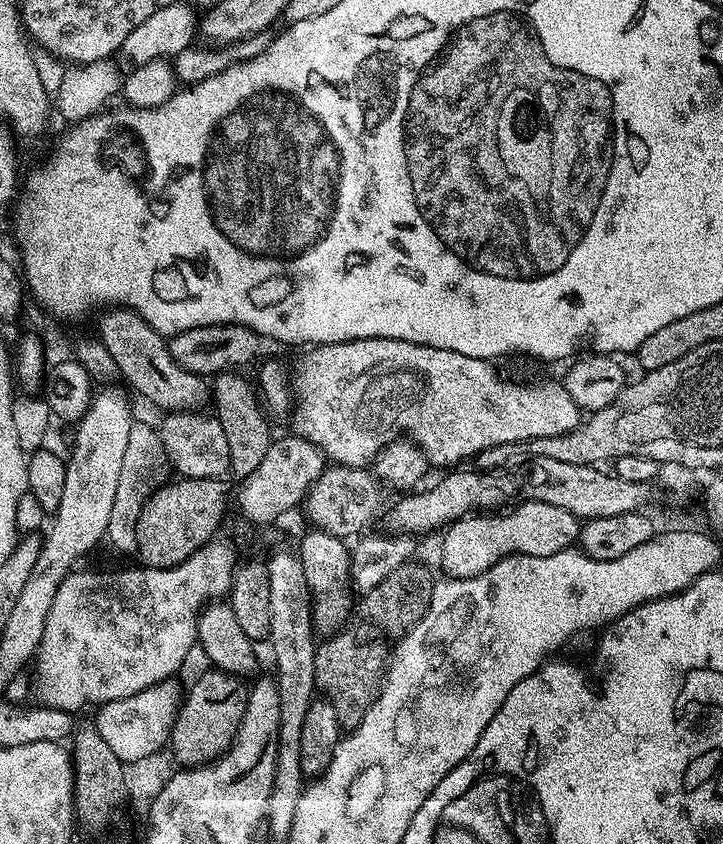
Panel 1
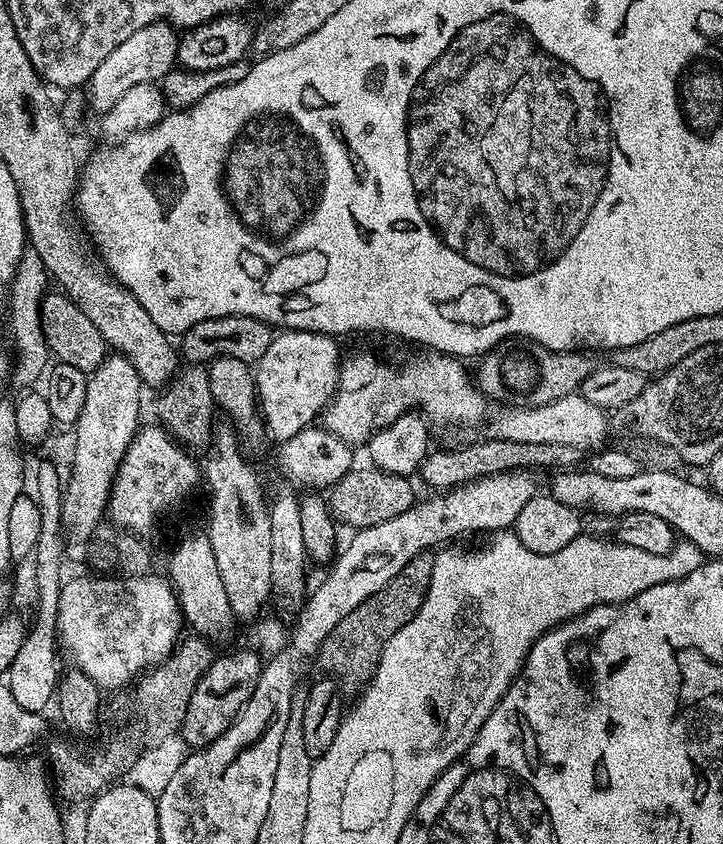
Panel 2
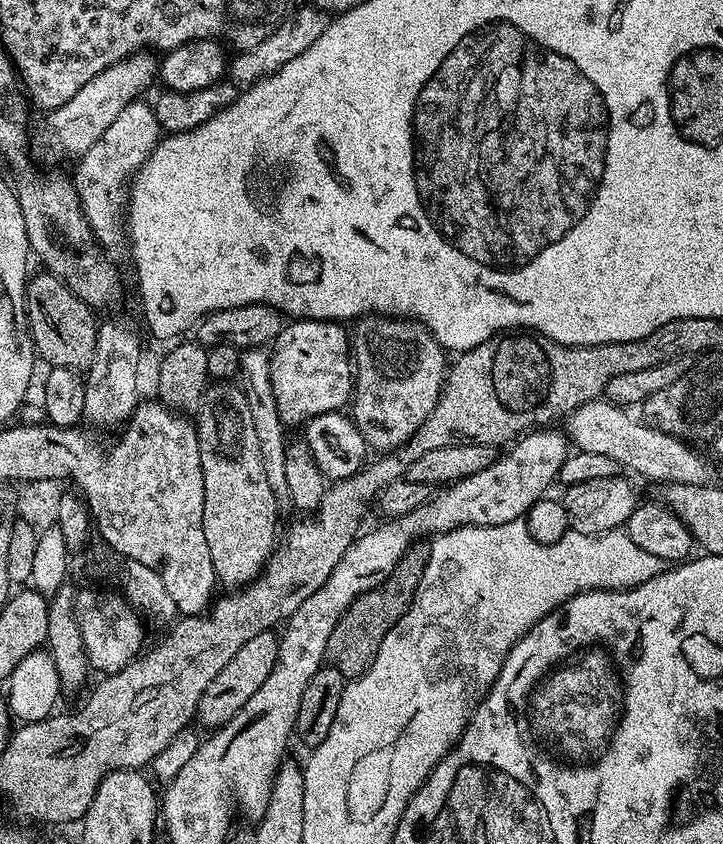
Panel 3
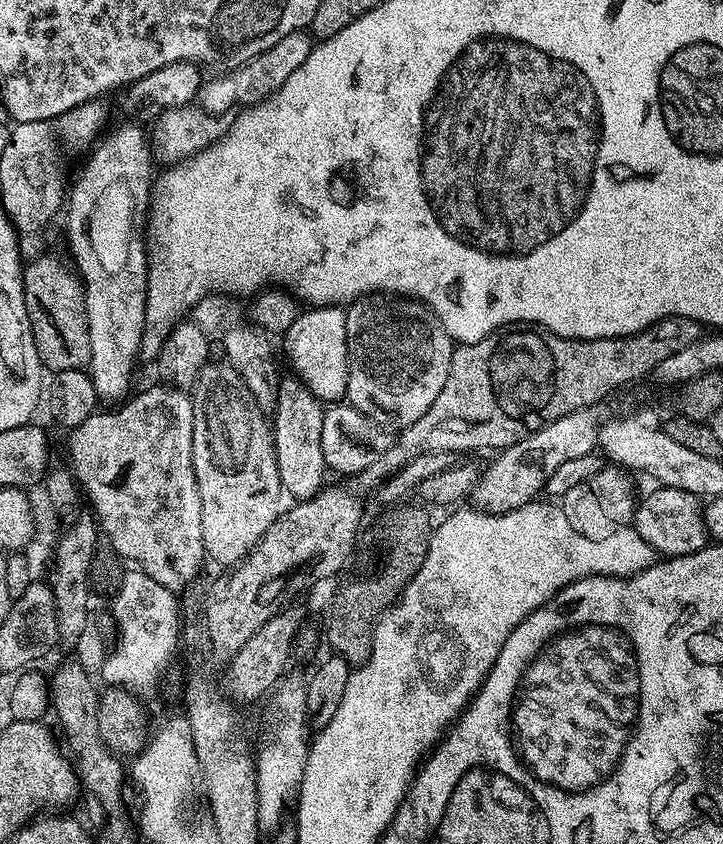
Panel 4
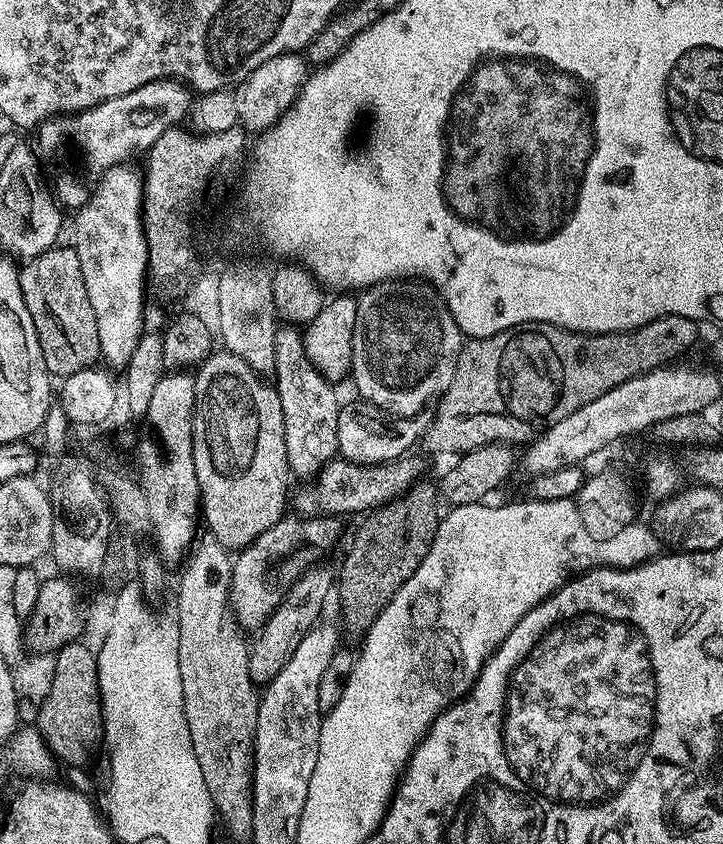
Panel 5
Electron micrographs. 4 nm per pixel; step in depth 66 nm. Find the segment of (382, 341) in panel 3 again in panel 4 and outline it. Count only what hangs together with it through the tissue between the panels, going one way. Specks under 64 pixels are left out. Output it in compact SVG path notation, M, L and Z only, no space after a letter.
M369 294L347 305L346 313L349 348L347 403L374 421L381 419L381 408L399 426L418 422L418 418L430 410L434 398L438 398L442 392L442 386L446 386L446 374L450 374L454 351L452 337L442 327L440 319L428 309L427 304L415 298L377 298Z

